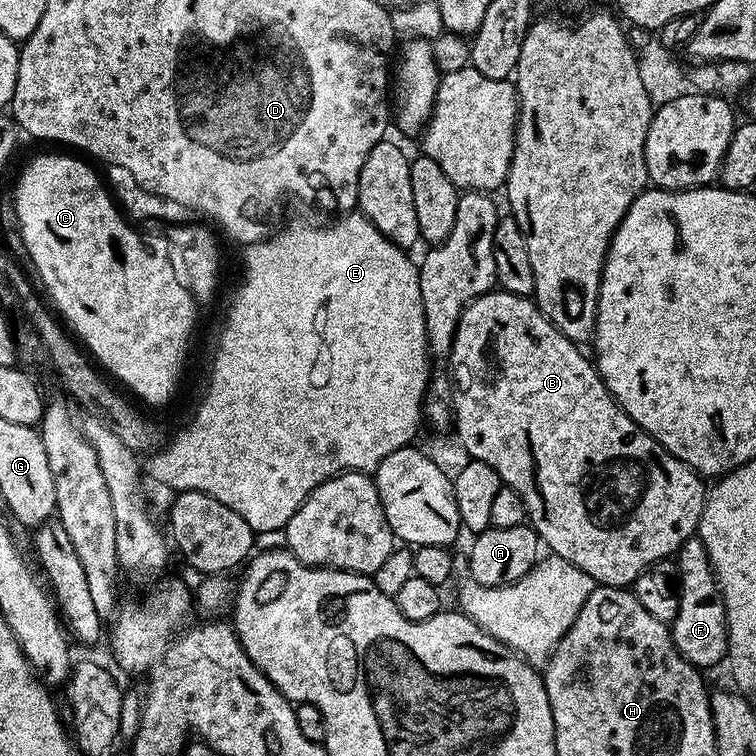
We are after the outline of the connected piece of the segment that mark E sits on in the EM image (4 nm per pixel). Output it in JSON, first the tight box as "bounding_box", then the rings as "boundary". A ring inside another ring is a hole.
{"bounding_box":[146,210,430,533],"boundary":[[[353,210],[347,214],[341,215],[333,224],[324,224],[319,228],[316,224],[288,224],[272,233],[268,239],[258,242],[257,244],[247,245],[243,249],[244,252],[244,277],[240,280],[240,285],[236,288],[236,293],[232,296],[232,301],[228,304],[228,313],[224,316],[224,329],[220,332],[220,341],[216,344],[216,353],[212,356],[212,369],[208,372],[208,389],[204,392],[204,397],[200,400],[200,405],[196,408],[196,413],[192,416],[192,421],[185,428],[180,428],[176,432],[176,437],[169,439],[163,446],[155,449],[147,457],[146,472],[153,476],[160,484],[165,484],[168,488],[173,488],[173,493],[182,492],[201,492],[210,498],[214,498],[218,502],[222,502],[222,506],[230,506],[230,510],[234,510],[234,514],[238,514],[249,526],[253,533],[260,532],[276,532],[279,533],[290,522],[290,518],[294,518],[294,514],[298,510],[298,506],[302,501],[318,485],[326,482],[330,478],[334,478],[340,472],[366,472],[375,473],[376,467],[382,462],[382,458],[386,458],[386,454],[394,454],[394,450],[399,448],[407,448],[413,443],[412,440],[419,430],[420,424],[422,428],[422,409],[424,407],[424,398],[430,383],[430,371],[428,372],[428,360],[430,361],[430,353],[428,350],[428,339],[426,338],[426,322],[424,321],[424,311],[422,310],[422,290],[420,289],[420,270],[417,261],[411,260],[409,253],[405,249],[399,248],[394,242],[390,242],[382,234],[382,230],[378,230],[378,226],[374,226],[374,222],[370,222],[364,217],[363,212]]]}

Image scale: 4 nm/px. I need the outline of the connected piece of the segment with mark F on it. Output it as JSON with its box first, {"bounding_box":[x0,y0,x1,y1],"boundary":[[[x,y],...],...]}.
{"bounding_box":[670,538,728,670],"boundary":[[[698,538],[685,542],[674,557],[676,573],[680,576],[680,605],[678,614],[670,622],[674,646],[694,665],[707,670],[723,661],[728,655],[728,623],[726,606],[716,586],[712,563],[706,554],[706,546]]]}

